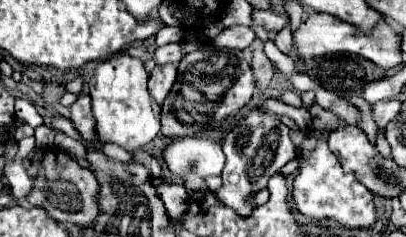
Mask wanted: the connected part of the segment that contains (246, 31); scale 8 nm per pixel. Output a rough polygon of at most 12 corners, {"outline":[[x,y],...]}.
{"outline":[[250,26],[224,28],[212,46],[248,48],[256,34]]}

